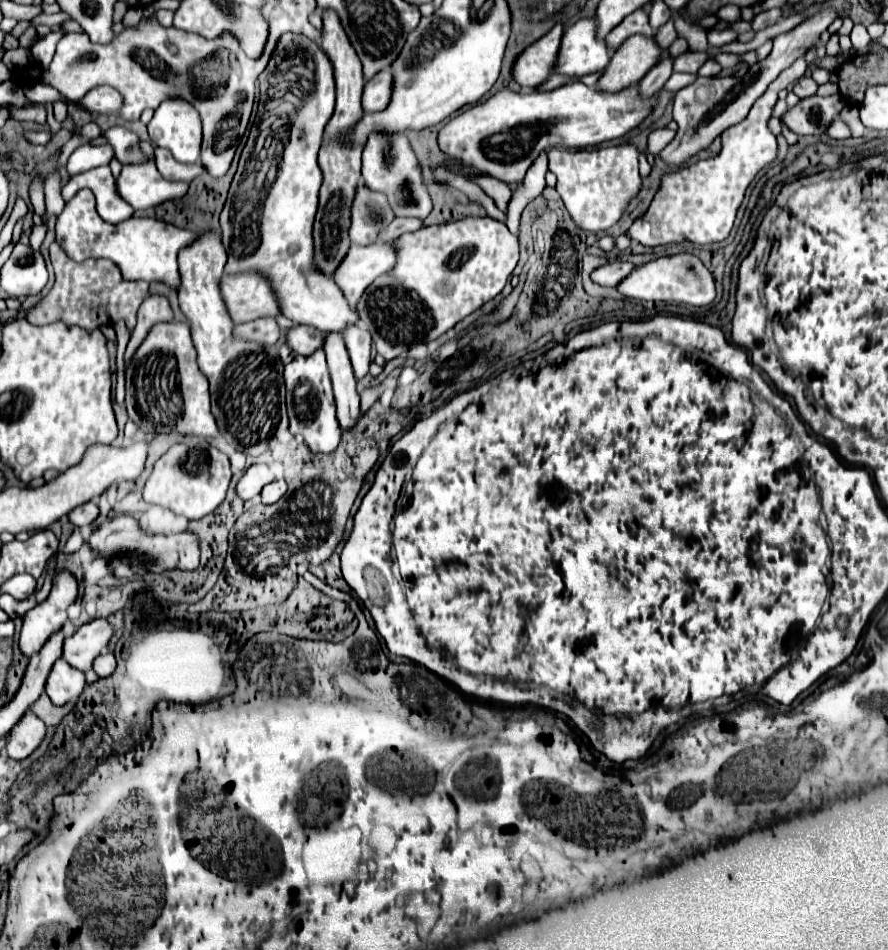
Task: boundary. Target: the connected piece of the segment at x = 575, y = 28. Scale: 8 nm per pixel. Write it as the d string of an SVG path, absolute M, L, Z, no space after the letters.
M581 19L563 33L559 47L559 57L551 73L561 73L569 77L583 77L589 73L603 71L611 59L611 51L605 41L595 37L597 21Z

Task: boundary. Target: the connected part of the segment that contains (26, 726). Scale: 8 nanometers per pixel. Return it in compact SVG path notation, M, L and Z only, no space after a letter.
M27 711L23 721L19 721L19 725L11 729L11 733L7 733L5 751L9 753L11 759L17 759L17 761L25 759L33 749L37 749L43 737L45 737L43 721L35 717L31 711Z

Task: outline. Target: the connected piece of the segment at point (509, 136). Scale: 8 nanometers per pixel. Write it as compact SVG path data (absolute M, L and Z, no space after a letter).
M581 81L547 93L515 93L501 89L485 103L477 103L453 117L437 137L439 149L505 183L521 183L539 151L549 147L589 147L617 139L637 127L655 105L655 97L641 99L637 85L619 93L601 93Z

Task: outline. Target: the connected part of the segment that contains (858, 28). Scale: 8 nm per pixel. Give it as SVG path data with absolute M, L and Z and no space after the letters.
M857 23L857 25L853 27L853 31L851 31L849 37L851 37L851 43L853 43L855 49L863 49L863 47L867 47L869 41L871 41L865 25L861 25L861 23Z

